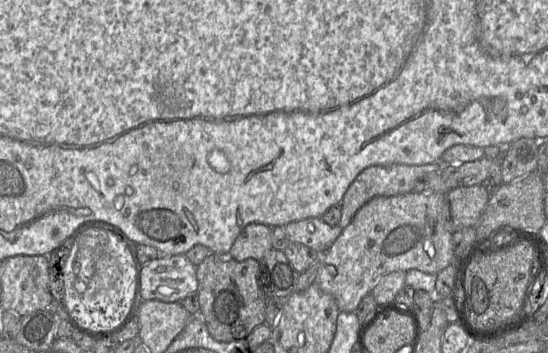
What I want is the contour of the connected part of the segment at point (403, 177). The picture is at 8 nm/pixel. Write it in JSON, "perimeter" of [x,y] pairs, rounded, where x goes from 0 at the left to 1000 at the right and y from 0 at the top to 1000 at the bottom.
{"perimeter":[[[797,456],[776,467],[741,467],[741,465],[717,465],[710,470],[684,467],[664,479],[648,504],[648,510],[642,516],[642,521],[637,527],[637,533],[628,550],[628,558],[622,569],[624,609],[622,609],[619,640],[624,649],[630,649],[637,637],[637,632],[644,623],[651,598],[672,569],[675,569],[679,561],[692,558],[692,555],[723,555],[723,552],[732,552],[732,550],[741,550],[741,547],[759,541],[757,530],[765,507],[768,507],[772,499],[776,499],[781,490],[803,487],[803,482],[807,499],[807,473],[808,465],[803,456]]]}

